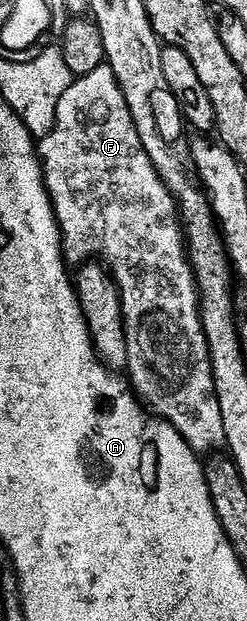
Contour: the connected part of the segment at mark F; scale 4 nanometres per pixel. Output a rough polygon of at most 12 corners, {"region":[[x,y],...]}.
{"region":[[115,72],[36,143],[66,263],[121,301],[127,381],[224,443],[177,202]]}

